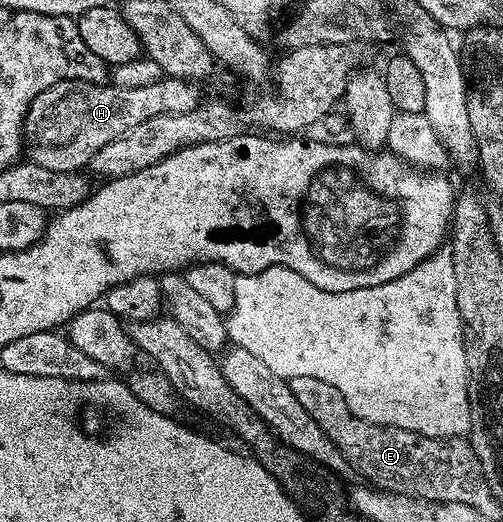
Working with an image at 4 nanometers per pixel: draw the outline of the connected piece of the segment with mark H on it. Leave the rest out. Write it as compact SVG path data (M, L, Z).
M161 77L149 85L137 85L137 89L125 89L102 83L86 83L76 79L63 79L57 85L49 85L45 93L37 93L29 105L23 118L23 146L28 160L37 165L45 165L45 169L58 171L79 171L90 164L91 158L113 141L113 137L121 137L125 129L133 129L133 125L141 125L141 121L149 121L149 117L161 117L173 113L189 113L189 109L197 109L201 95L194 82L186 79Z

